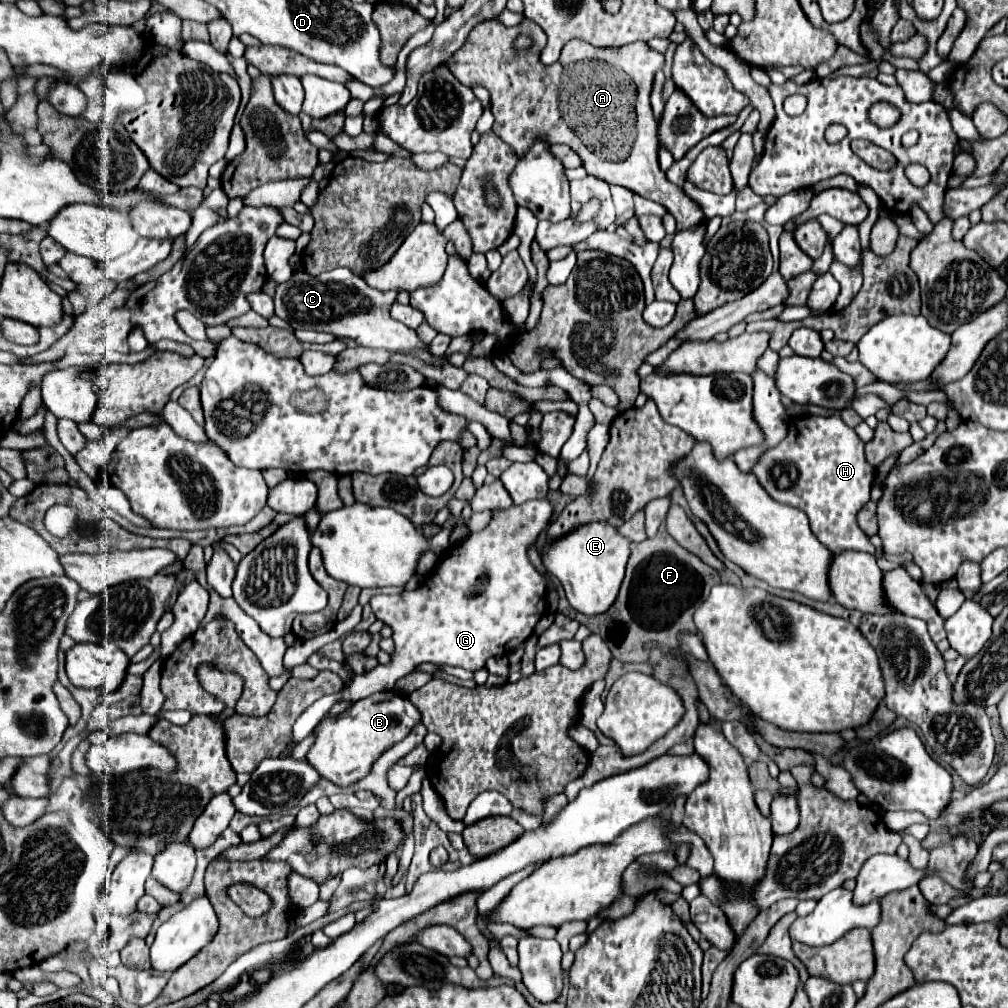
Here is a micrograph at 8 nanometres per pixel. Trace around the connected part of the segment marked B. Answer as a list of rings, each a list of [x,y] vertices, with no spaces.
[[[378,692],[368,698],[358,700],[348,712],[338,718],[326,720],[316,736],[316,742],[308,750],[306,758],[312,766],[336,786],[350,786],[370,774],[374,762],[396,742],[404,740],[410,730],[422,722],[420,710],[404,696],[388,692]]]

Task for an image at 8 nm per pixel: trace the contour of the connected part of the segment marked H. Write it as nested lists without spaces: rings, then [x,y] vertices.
[[[838,414],[828,418],[806,416],[806,418],[790,420],[788,436],[776,448],[764,452],[762,462],[754,466],[752,474],[758,476],[758,482],[776,502],[800,508],[804,512],[810,520],[812,532],[824,546],[830,548],[830,552],[840,554],[846,550],[860,550],[860,552],[874,554],[876,548],[868,542],[868,536],[856,524],[856,512],[870,500],[870,482],[876,470],[866,462],[864,442],[860,440],[860,436],[854,432],[854,428],[848,428]]]

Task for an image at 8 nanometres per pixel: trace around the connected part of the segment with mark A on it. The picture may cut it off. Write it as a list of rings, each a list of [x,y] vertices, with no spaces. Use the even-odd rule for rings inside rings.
[[[528,18],[512,28],[486,20],[472,28],[464,46],[456,50],[452,58],[444,62],[444,66],[464,86],[484,86],[490,92],[490,110],[496,118],[492,130],[508,146],[512,146],[518,156],[530,148],[530,142],[534,142],[538,134],[542,134],[542,138],[546,138],[550,144],[568,144],[582,158],[582,166],[588,170],[588,174],[608,184],[630,188],[634,194],[666,206],[666,210],[676,218],[678,230],[686,230],[694,224],[698,226],[698,222],[704,218],[700,206],[692,202],[682,188],[668,182],[666,174],[658,166],[658,122],[650,106],[650,92],[656,70],[664,66],[664,54],[652,50],[646,42],[632,42],[620,48],[596,48],[588,42],[572,40],[564,46],[558,62],[542,66],[538,62],[540,38],[544,38],[542,28]],[[520,34],[532,38],[530,48],[518,50],[514,46],[514,40]]]

